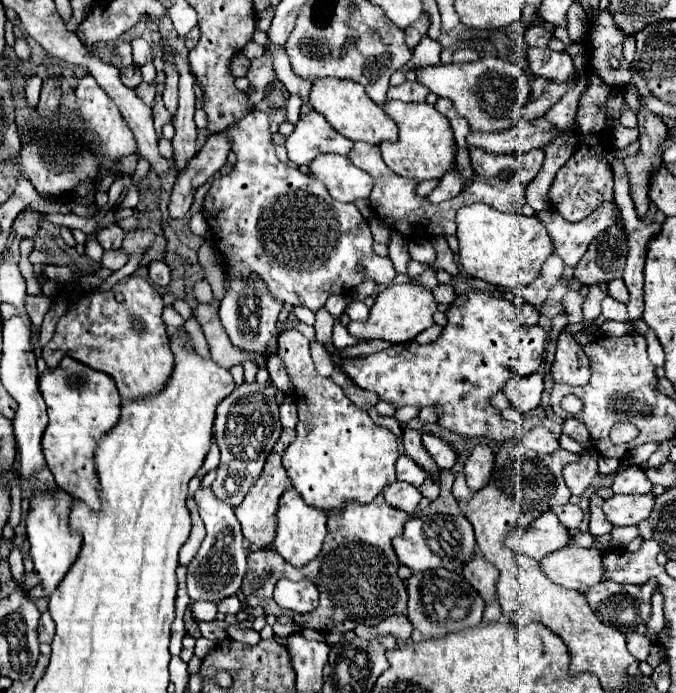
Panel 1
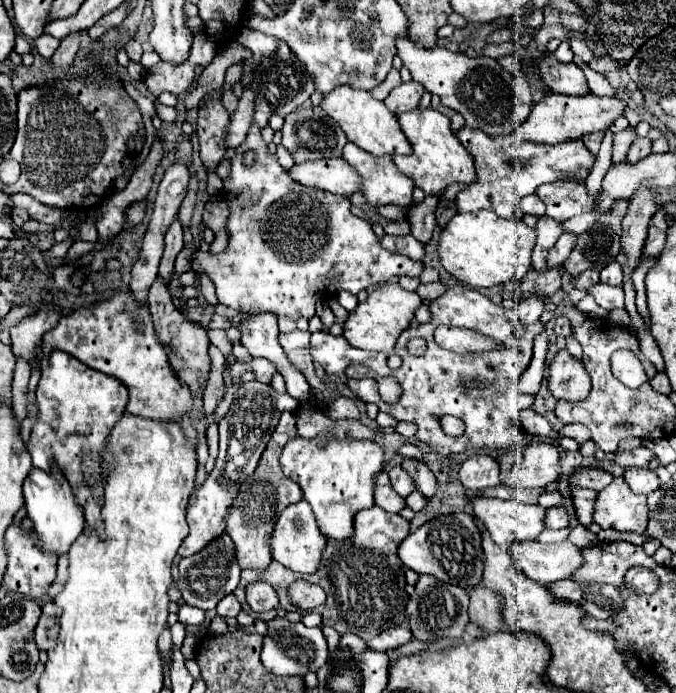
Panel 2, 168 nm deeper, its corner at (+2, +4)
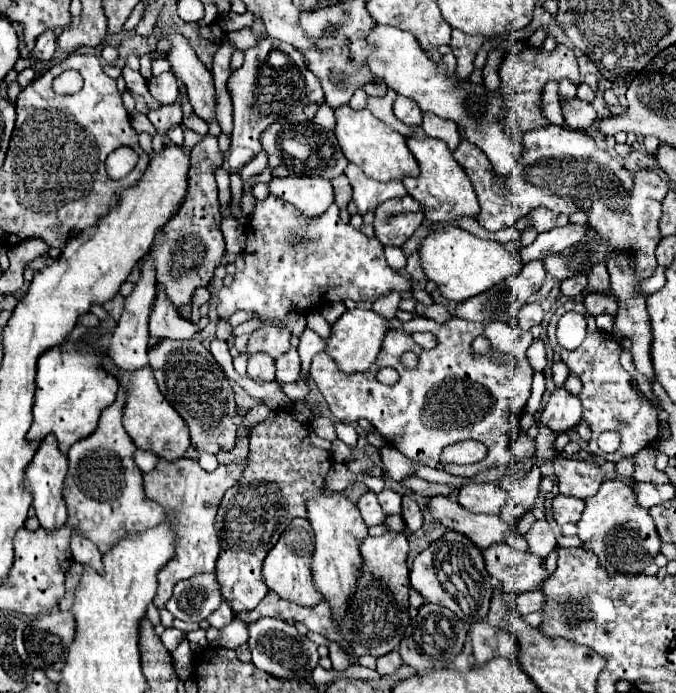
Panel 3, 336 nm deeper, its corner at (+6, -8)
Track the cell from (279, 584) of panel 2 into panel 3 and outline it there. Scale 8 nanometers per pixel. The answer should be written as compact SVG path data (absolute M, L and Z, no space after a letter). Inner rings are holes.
M388 532L382 536L366 536L364 542L360 544L360 554L362 554L362 568L360 576L356 582L356 592L348 600L346 616L342 620L334 620L334 614L330 610L330 604L326 598L322 598L316 606L300 606L296 602L288 602L280 598L274 592L268 592L266 598L250 612L238 612L236 618L252 624L260 618L280 618L280 620L294 620L294 622L304 622L304 626L312 632L322 634L326 640L340 644L354 656L370 654L374 658L382 656L384 652L398 650L400 640L404 636L406 626L410 624L408 616L408 566L406 566L406 556L408 556L408 538L404 532Z

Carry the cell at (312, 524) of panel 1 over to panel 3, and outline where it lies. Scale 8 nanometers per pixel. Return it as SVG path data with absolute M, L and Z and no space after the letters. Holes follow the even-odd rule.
M294 518L264 560L262 576L266 586L278 596L282 596L284 600L290 600L302 606L318 604L318 598L322 598L322 594L316 590L312 580L312 568L310 568L312 552L314 552L314 534L312 534L310 522L306 518Z

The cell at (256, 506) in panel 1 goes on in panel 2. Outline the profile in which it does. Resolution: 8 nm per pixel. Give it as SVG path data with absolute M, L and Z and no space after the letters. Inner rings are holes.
M282 412L282 418L270 436L270 444L266 446L266 452L262 454L262 460L254 470L254 476L250 476L246 484L242 484L238 496L234 498L234 504L230 506L230 512L226 514L226 532L234 540L236 560L240 568L248 568L256 572L264 572L268 568L268 564L272 562L270 536L274 524L286 506L294 504L296 500L302 500L302 490L298 488L298 484L294 484L290 478L284 476L278 462L282 448L286 446L288 440L292 440L294 434L296 434L294 412Z

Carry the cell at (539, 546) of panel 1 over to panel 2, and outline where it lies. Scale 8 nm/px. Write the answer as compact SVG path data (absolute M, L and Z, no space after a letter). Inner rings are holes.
M476 496L474 500L470 500L470 504L476 520L490 532L492 540L502 550L508 550L516 540L534 540L544 530L546 510L540 504L522 504L518 500L498 500L488 496Z

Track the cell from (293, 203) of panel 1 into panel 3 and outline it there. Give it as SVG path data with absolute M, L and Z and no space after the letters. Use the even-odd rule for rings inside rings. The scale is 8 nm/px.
M268 194L264 200L254 202L244 232L244 270L236 272L234 282L222 286L216 298L220 318L230 318L234 312L246 310L264 322L262 328L250 334L248 352L270 352L272 358L286 352L292 332L284 324L284 318L292 312L304 314L346 298L362 302L392 290L408 292L412 288L406 276L388 266L384 246L376 238L368 238L340 220L336 204L328 212L308 218L292 204Z

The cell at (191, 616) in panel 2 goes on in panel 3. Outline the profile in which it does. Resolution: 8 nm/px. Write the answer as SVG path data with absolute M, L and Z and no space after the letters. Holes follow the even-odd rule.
M166 628L164 634L162 634L162 644L172 652L184 638L186 638L186 632L184 632L184 630L178 630L178 628Z

